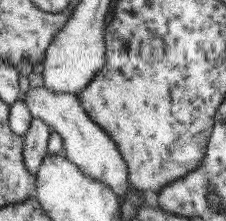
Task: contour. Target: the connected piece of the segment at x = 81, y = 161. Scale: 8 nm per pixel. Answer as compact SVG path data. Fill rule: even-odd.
M43 85L31 88L25 102L35 119L44 120L53 131L57 131L63 137L65 154L85 174L104 182L121 197L131 190L127 162L123 160L118 144L113 142L111 135L87 114L78 95L51 92Z

